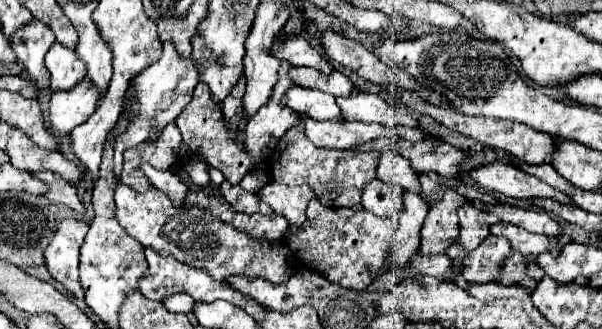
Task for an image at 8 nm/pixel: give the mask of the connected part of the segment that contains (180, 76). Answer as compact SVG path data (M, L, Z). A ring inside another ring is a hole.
M170 41L164 43L164 55L152 63L150 67L146 67L130 85L128 95L124 99L124 115L128 115L128 129L116 137L114 141L114 173L120 175L122 171L122 153L130 147L136 147L138 143L150 141L150 131L152 125L158 131L162 131L164 125L168 125L170 121L176 121L176 117L182 113L182 109L192 101L192 91L198 85L198 71L196 71L196 63L192 59L182 59L174 45ZM136 99L138 103L138 111L130 113L128 111L128 103Z

